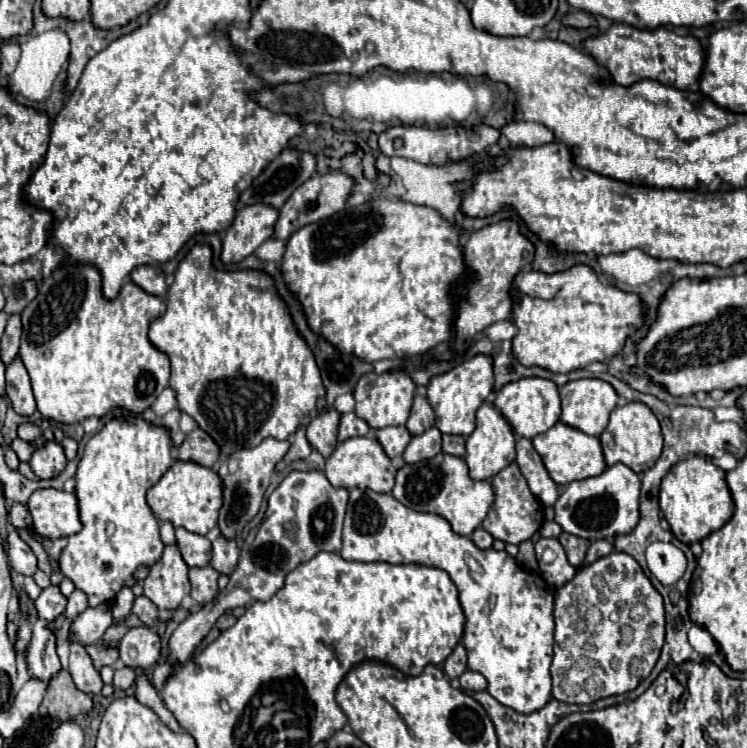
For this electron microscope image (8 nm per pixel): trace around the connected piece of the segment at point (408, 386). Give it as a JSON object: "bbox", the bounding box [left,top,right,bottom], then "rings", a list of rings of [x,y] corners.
{"bbox":[354,370,416,430],"rings":[[[388,370],[382,374],[368,372],[358,380],[358,384],[354,388],[354,398],[356,398],[354,414],[358,418],[366,420],[376,430],[386,428],[386,426],[406,424],[410,408],[412,408],[414,390],[416,390],[416,384],[412,382],[408,372],[404,372],[404,370]]]}

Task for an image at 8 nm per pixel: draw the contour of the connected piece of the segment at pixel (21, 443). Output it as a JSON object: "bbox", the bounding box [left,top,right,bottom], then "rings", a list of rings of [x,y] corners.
{"bbox":[12,438,34,462],"rings":[[[20,438],[12,442],[12,448],[18,454],[18,458],[24,460],[24,462],[28,462],[30,456],[32,456],[32,452],[34,452],[34,444],[32,442],[26,442],[26,440],[20,440]]]}

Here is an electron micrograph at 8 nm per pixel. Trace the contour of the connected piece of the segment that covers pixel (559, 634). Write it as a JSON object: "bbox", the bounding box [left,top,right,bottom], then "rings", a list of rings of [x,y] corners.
{"bbox":[552,552,664,704],"rings":[[[622,552],[598,558],[594,564],[578,570],[576,576],[556,590],[554,606],[554,660],[552,660],[552,696],[568,704],[592,704],[600,698],[624,694],[634,690],[660,658],[664,644],[664,602],[660,592],[652,586],[640,564]]]}

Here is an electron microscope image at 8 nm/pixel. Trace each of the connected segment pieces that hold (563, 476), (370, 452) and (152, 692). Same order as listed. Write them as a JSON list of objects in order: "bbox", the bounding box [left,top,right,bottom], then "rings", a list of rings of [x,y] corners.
[{"bbox":[532,422,606,484],"rings":[[[556,422],[548,432],[538,434],[532,440],[532,444],[540,452],[544,466],[556,484],[570,484],[574,480],[582,480],[586,476],[598,476],[606,470],[600,440],[596,436],[588,436],[564,422]]]},{"bbox":[324,436,396,492],"rings":[[[356,436],[340,442],[332,456],[326,458],[326,468],[324,468],[326,478],[334,486],[344,486],[344,488],[370,488],[374,492],[392,492],[394,488],[394,476],[396,468],[392,466],[388,454],[384,452],[382,444],[372,438],[372,436]]]},{"bbox":[134,674,182,732],"rings":[[[138,674],[138,678],[136,678],[136,694],[134,694],[142,704],[146,704],[148,708],[152,708],[158,716],[160,716],[160,720],[170,728],[170,730],[174,730],[174,732],[180,732],[182,728],[180,728],[180,724],[176,722],[176,718],[172,716],[172,712],[164,706],[164,702],[162,702],[162,698],[158,696],[158,692],[156,692],[156,688],[154,686],[150,686],[150,682],[148,682],[148,678],[144,676],[144,674]]]}]

